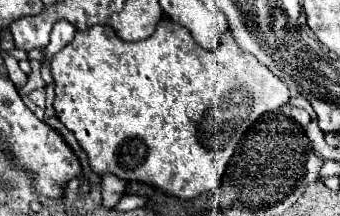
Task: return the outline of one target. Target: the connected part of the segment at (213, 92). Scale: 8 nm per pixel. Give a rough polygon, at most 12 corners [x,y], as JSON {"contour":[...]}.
{"contour":[[162,18],[78,30],[56,116],[92,170],[216,190],[288,86]]}

